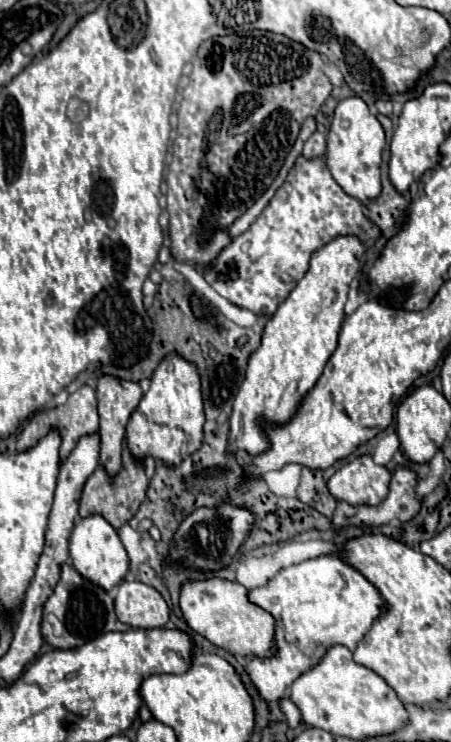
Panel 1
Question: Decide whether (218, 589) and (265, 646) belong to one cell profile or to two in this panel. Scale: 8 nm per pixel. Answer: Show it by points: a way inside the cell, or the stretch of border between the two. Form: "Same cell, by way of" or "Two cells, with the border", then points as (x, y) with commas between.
Same cell, by way of (259, 640)

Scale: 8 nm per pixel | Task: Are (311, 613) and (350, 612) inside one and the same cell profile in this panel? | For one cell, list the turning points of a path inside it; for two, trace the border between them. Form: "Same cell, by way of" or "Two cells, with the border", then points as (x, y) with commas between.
Same cell, by way of (343, 609)

